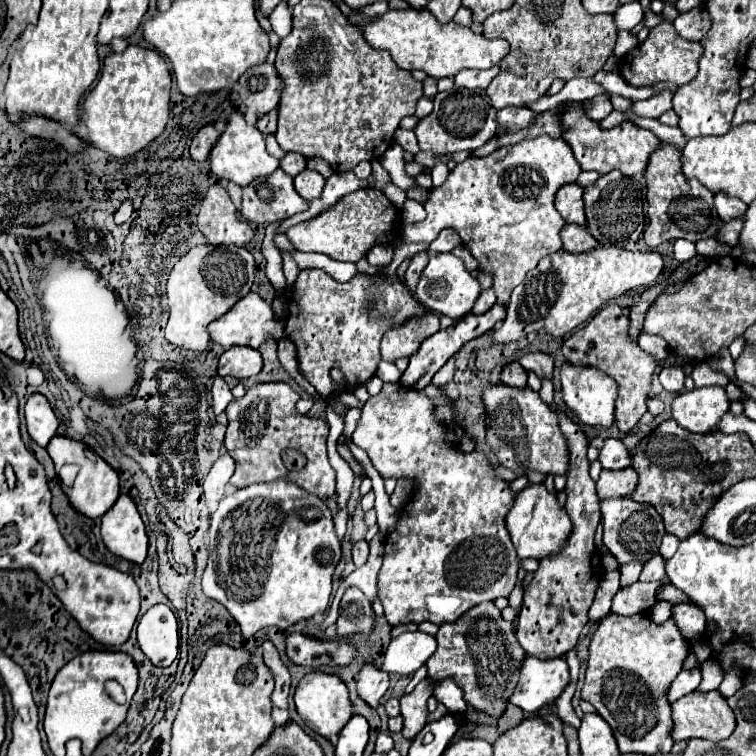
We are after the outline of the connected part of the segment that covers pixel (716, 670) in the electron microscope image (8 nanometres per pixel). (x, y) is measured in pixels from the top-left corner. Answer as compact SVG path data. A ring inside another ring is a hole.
M714 659L704 661L702 663L702 683L698 691L718 689L718 685L722 683L722 677L724 677L724 669L720 669L720 665L714 665Z

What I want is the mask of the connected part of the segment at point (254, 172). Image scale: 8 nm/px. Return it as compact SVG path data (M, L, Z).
M234 111L234 113L228 117L226 129L224 129L224 133L218 137L216 145L212 147L210 157L208 157L208 163L210 163L212 173L214 173L216 177L234 181L234 183L238 183L240 187L246 187L254 177L270 175L272 171L278 169L278 159L272 157L272 155L266 151L264 135L262 135L254 125L248 125L246 119L242 117L242 113L238 113L238 111Z

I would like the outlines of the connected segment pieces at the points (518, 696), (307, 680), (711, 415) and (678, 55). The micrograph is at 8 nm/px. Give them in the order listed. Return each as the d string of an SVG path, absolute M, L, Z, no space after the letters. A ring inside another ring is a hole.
M526 657L522 661L518 685L510 697L510 703L518 705L526 713L536 713L558 699L568 685L568 665L564 659L538 659Z
M312 671L312 673L304 675L304 677L300 679L300 683L296 685L294 703L296 703L298 715L310 725L310 729L316 731L316 733L320 733L320 735L324 735L324 737L338 735L340 729L342 729L342 727L348 723L348 719L352 717L352 703L350 703L348 689L346 689L344 681L342 681L336 673Z
M710 385L680 393L680 397L672 401L672 417L692 433L708 433L718 425L728 407L730 401L724 387Z
M662 21L654 29L650 29L648 39L630 49L620 59L620 75L628 85L634 87L648 87L656 81L670 81L670 83L688 83L698 73L698 59L700 59L700 43L682 39L674 25L668 21Z

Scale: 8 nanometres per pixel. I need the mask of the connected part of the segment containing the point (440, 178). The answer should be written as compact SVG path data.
M446 163L434 165L434 167L430 169L430 175L432 175L434 185L442 185L442 183L446 181L446 177L448 177L448 167L446 167Z

